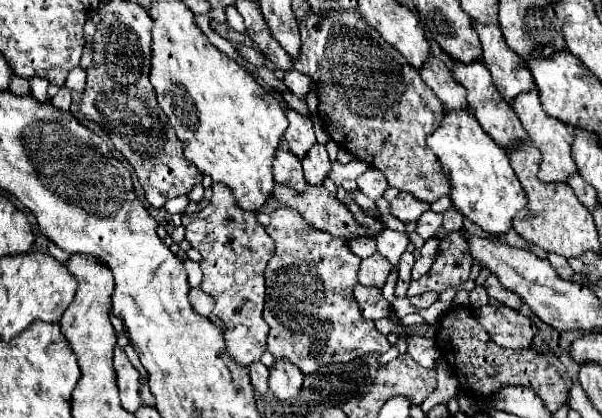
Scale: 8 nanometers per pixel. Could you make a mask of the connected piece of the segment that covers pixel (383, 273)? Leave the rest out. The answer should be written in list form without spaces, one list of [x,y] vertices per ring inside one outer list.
[[[375,252],[370,258],[364,258],[358,270],[358,282],[362,286],[376,286],[382,288],[386,278],[390,274],[390,262],[379,252]]]

